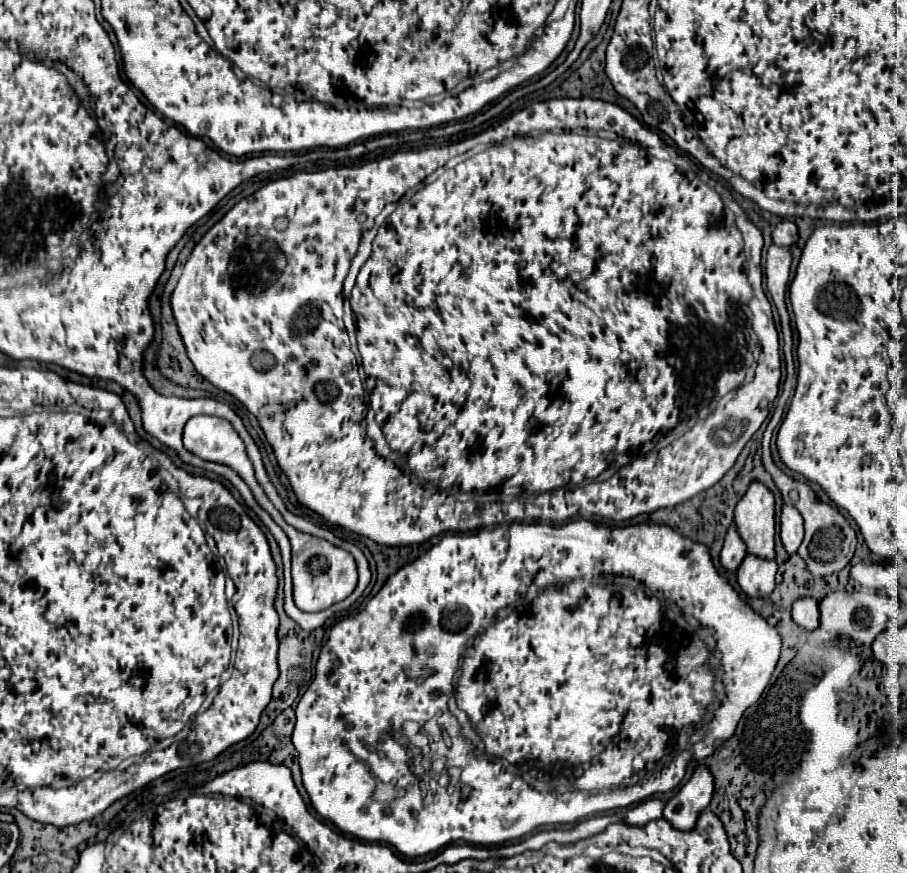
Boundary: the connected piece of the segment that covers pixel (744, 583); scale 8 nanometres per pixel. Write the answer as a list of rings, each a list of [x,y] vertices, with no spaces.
[[[747,554],[737,570],[737,582],[747,596],[769,596],[775,588],[777,562]]]

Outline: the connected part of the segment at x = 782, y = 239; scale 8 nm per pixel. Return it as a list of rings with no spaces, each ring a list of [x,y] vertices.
[[[783,220],[783,222],[779,222],[779,224],[775,226],[775,230],[773,230],[773,242],[775,242],[777,246],[789,248],[789,246],[793,246],[797,240],[799,240],[799,230],[797,230],[795,222]]]

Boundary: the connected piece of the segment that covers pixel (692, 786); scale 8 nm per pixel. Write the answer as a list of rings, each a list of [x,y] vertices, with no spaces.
[[[697,768],[691,780],[667,802],[663,818],[671,822],[673,828],[681,832],[693,830],[697,826],[699,814],[707,810],[713,796],[713,776],[707,768]]]

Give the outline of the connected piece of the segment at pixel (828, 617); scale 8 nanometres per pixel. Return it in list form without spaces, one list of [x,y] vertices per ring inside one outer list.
[[[829,592],[819,602],[821,626],[835,634],[849,636],[861,644],[871,644],[873,638],[879,632],[883,632],[889,624],[887,602],[889,602],[889,596],[881,596],[875,592]]]

